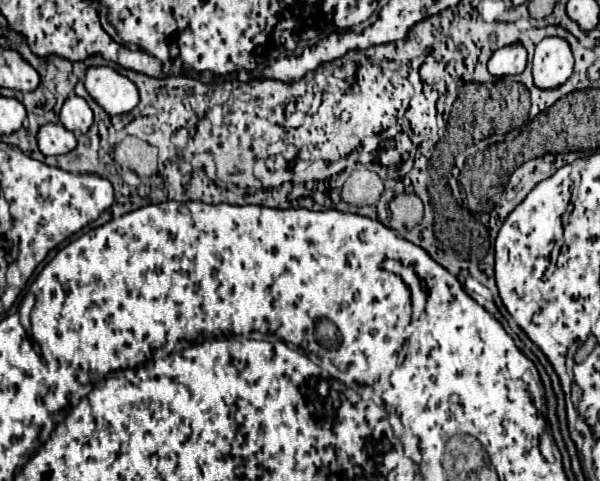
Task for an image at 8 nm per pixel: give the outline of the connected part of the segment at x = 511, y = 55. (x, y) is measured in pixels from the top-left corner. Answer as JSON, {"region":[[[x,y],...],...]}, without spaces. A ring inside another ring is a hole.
{"region":[[[509,45],[505,49],[499,49],[489,59],[489,73],[493,77],[505,77],[505,75],[517,75],[527,65],[527,51],[523,45]]]}

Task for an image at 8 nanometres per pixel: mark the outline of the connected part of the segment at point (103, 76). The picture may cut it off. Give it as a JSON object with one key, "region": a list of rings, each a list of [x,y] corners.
{"region":[[[91,67],[85,75],[85,89],[109,115],[129,113],[139,103],[137,87],[111,67]]]}

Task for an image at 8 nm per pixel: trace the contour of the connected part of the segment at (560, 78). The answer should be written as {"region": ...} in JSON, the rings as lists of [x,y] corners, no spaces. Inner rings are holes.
{"region":[[[547,37],[535,47],[533,83],[539,89],[557,89],[573,73],[573,55],[569,43],[559,37]]]}

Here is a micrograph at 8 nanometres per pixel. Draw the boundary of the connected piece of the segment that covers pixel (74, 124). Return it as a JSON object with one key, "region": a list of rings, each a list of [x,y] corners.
{"region":[[[71,95],[63,103],[59,119],[61,119],[61,125],[65,129],[81,135],[81,133],[87,133],[87,129],[91,127],[91,123],[93,123],[93,111],[89,109],[89,105],[87,105],[87,101],[83,97]]]}

